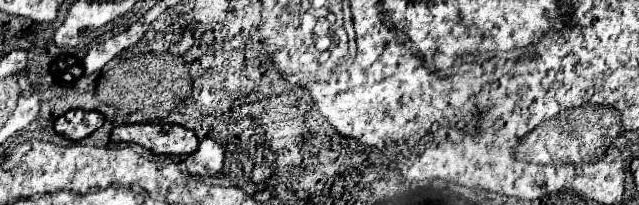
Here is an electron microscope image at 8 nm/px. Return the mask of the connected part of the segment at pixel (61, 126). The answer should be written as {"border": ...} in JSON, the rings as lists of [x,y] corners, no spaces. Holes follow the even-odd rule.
{"border":[[[67,111],[63,117],[59,117],[55,121],[55,131],[67,139],[73,139],[73,141],[81,141],[85,139],[87,135],[91,135],[95,129],[99,129],[103,123],[105,123],[105,117],[97,111]],[[87,115],[91,115],[91,119],[87,119]]]}

